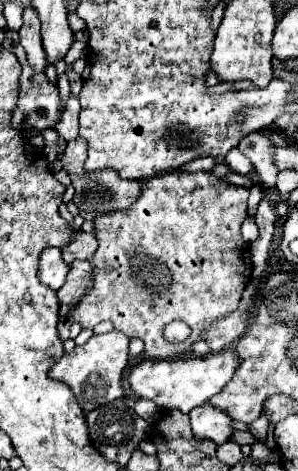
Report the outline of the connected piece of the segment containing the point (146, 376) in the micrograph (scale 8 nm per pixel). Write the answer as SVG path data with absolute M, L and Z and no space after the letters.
M220 351L208 353L204 357L194 359L168 359L168 361L142 361L140 365L130 369L130 387L136 397L152 399L162 409L180 409L182 413L190 413L194 407L206 403L212 395L220 393L222 387L232 379L234 371L240 365L240 357L236 351Z

